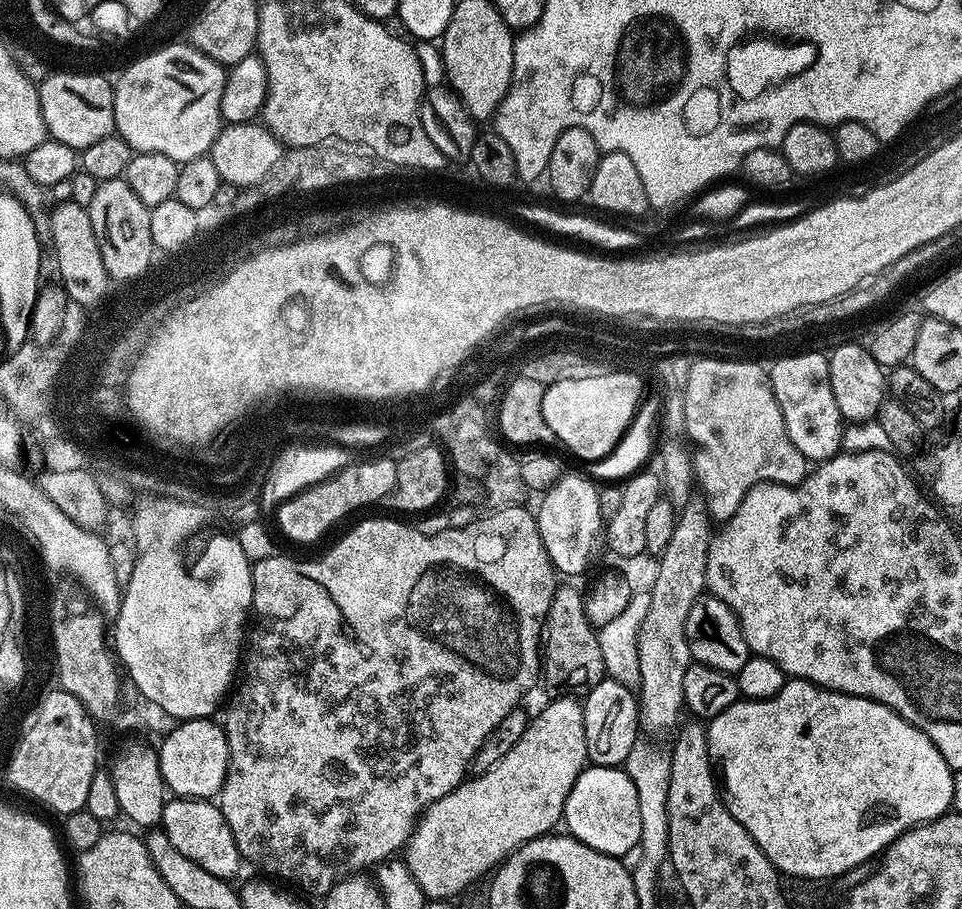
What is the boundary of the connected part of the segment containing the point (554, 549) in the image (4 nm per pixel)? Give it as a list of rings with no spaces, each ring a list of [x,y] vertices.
[[[569,472],[562,475],[543,493],[534,514],[547,556],[561,575],[578,576],[588,571],[607,547],[607,535],[604,533],[606,521],[601,514],[599,487],[583,476]]]

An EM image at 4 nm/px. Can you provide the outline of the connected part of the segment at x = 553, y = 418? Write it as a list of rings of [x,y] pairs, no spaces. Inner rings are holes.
[[[605,370],[596,378],[555,381],[547,385],[542,398],[542,416],[554,430],[557,441],[565,444],[585,462],[601,460],[615,449],[636,416],[645,395],[645,381],[629,370]]]

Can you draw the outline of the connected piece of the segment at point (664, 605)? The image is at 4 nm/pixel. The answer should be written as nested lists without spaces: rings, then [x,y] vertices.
[[[691,502],[678,512],[674,538],[670,538],[666,550],[658,558],[658,578],[650,591],[650,606],[646,610],[646,618],[642,618],[638,634],[639,727],[643,731],[645,728],[652,736],[664,736],[668,731],[671,733],[681,723],[680,712],[685,711],[686,670],[694,663],[686,642],[686,618],[690,618],[690,606],[694,606],[706,588],[706,562],[714,535],[711,526],[708,510],[703,503]]]

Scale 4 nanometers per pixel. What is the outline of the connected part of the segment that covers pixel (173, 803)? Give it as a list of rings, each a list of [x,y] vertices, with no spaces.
[[[172,798],[165,803],[161,820],[162,830],[171,844],[190,862],[198,862],[202,870],[214,874],[214,878],[231,881],[232,876],[240,872],[242,857],[234,842],[234,834],[230,834],[230,826],[222,814],[219,803],[211,799],[189,800],[187,798]]]

